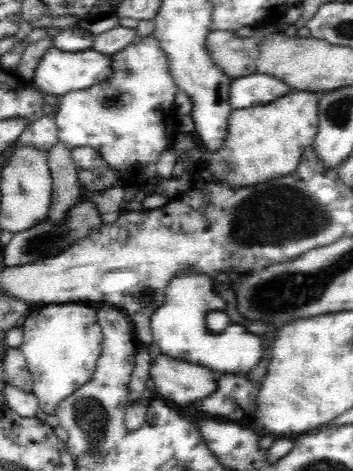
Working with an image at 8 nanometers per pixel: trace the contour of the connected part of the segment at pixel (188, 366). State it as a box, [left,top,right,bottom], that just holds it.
[148,353,218,407]

